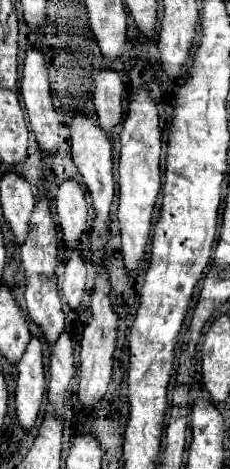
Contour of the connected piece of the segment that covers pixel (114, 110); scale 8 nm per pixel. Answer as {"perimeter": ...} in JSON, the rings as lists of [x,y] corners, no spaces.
{"perimeter":[[[101,68],[95,74],[93,106],[99,116],[99,126],[109,134],[123,118],[123,92],[125,84],[115,68]]]}

